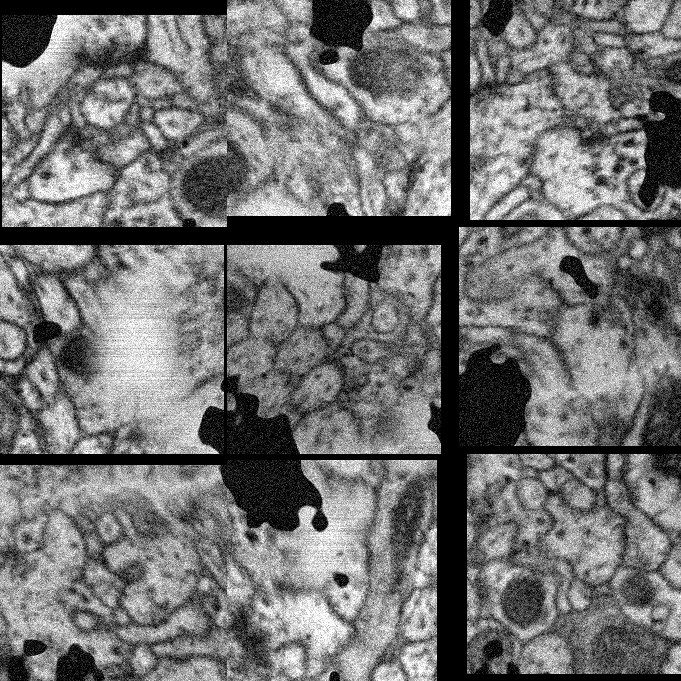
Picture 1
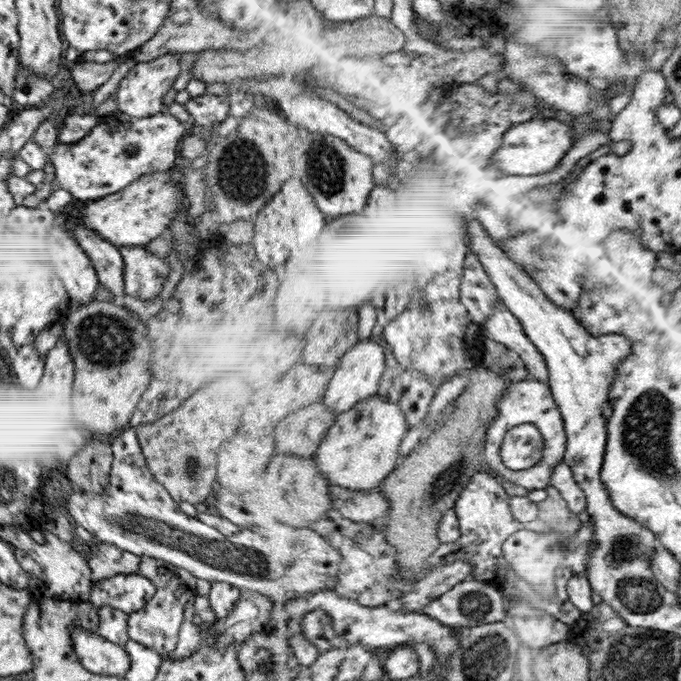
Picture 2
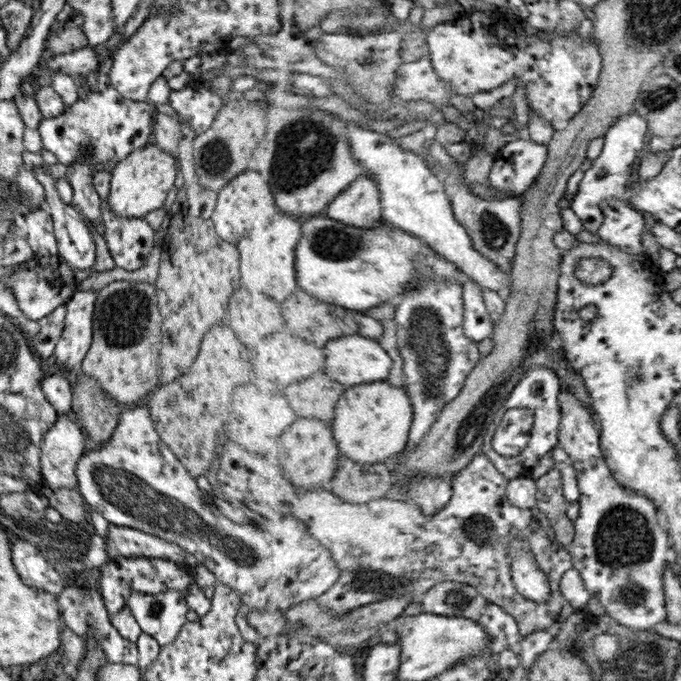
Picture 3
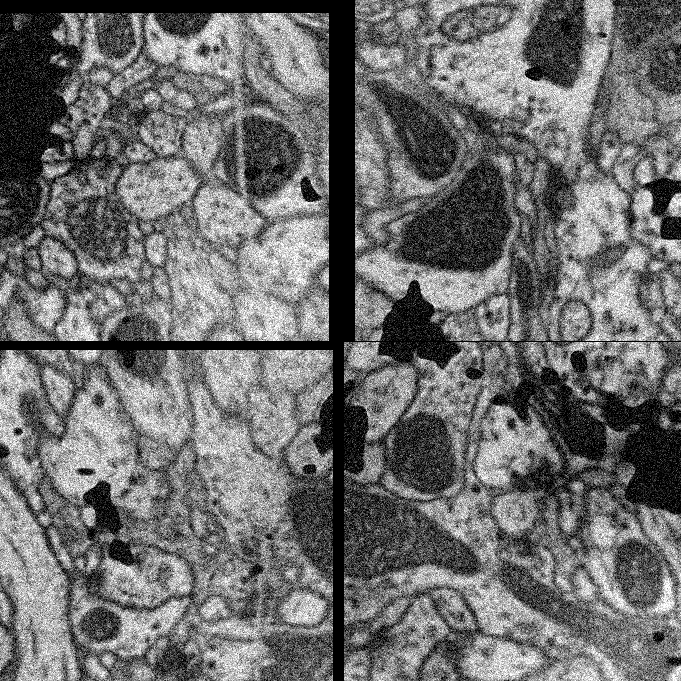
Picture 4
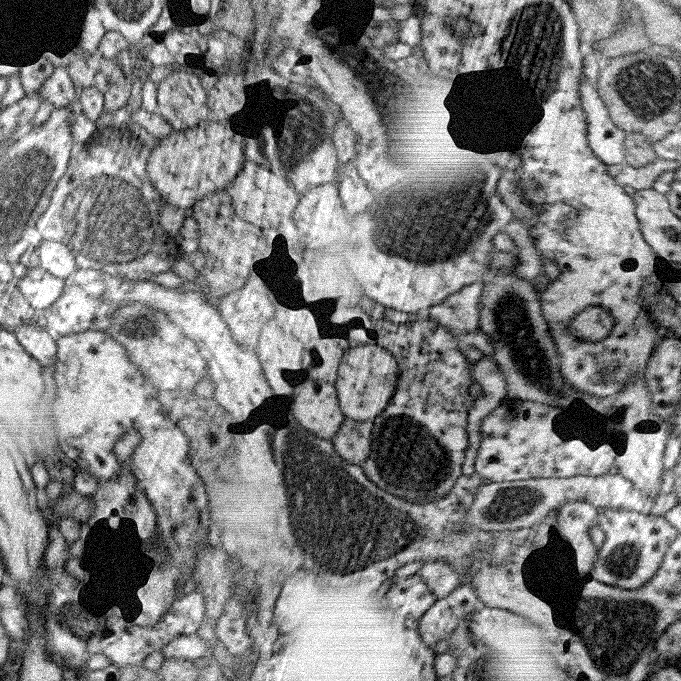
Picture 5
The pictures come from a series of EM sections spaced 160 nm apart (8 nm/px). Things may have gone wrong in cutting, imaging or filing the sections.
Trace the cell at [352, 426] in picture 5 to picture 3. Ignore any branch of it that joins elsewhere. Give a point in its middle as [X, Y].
[361, 483]

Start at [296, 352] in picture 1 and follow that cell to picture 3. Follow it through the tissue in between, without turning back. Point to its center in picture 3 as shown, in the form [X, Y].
[310, 318]

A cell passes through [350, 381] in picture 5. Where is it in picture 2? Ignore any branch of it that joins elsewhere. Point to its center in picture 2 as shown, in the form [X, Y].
[360, 453]

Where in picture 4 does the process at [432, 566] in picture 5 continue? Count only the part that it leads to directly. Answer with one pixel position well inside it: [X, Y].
[454, 608]

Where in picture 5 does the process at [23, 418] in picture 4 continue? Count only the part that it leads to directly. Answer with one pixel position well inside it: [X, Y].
[9, 377]

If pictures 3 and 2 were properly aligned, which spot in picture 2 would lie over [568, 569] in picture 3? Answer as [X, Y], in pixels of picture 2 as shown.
[574, 575]

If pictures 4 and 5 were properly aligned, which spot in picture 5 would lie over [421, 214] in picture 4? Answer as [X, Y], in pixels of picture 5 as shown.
[376, 206]

